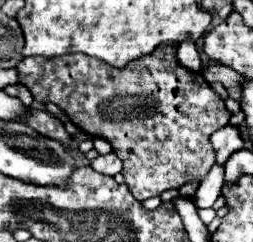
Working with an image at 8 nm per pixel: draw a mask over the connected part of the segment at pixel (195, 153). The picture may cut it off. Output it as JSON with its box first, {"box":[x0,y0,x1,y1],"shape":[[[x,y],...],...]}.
{"box":[17,42,233,202],"shape":[[[173,42],[157,46],[149,56],[139,56],[123,68],[113,68],[85,54],[65,54],[55,58],[27,56],[17,64],[17,72],[19,84],[27,86],[39,104],[57,104],[79,130],[103,138],[113,146],[113,152],[123,160],[125,184],[141,202],[159,196],[169,188],[181,188],[191,180],[203,180],[215,164],[215,150],[209,138],[215,130],[227,126],[233,116],[203,74],[177,62],[177,44]]]}

